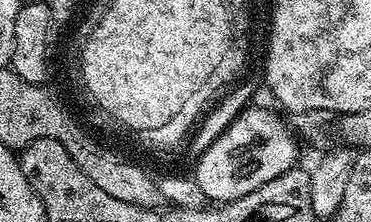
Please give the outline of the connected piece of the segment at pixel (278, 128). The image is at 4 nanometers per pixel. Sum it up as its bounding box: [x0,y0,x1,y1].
[196,105,298,203]

